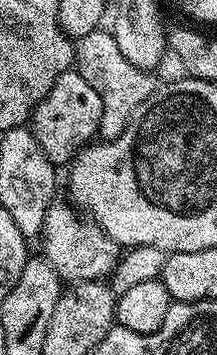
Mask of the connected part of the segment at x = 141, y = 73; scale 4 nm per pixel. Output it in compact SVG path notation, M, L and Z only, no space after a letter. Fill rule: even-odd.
M99 28L88 32L88 36L77 39L76 42L76 69L79 74L96 88L96 96L102 98L102 115L98 125L97 137L109 140L120 136L124 128L132 120L136 108L148 100L156 89L154 74L149 70L136 68L136 64L128 64L124 52L120 52L120 44L116 44L113 33L109 29Z

